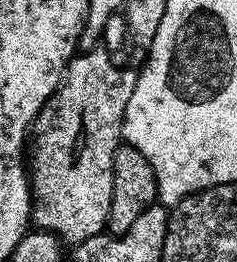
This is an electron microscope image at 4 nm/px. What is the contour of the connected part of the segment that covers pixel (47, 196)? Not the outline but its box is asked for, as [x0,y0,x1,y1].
[29,48,139,244]

